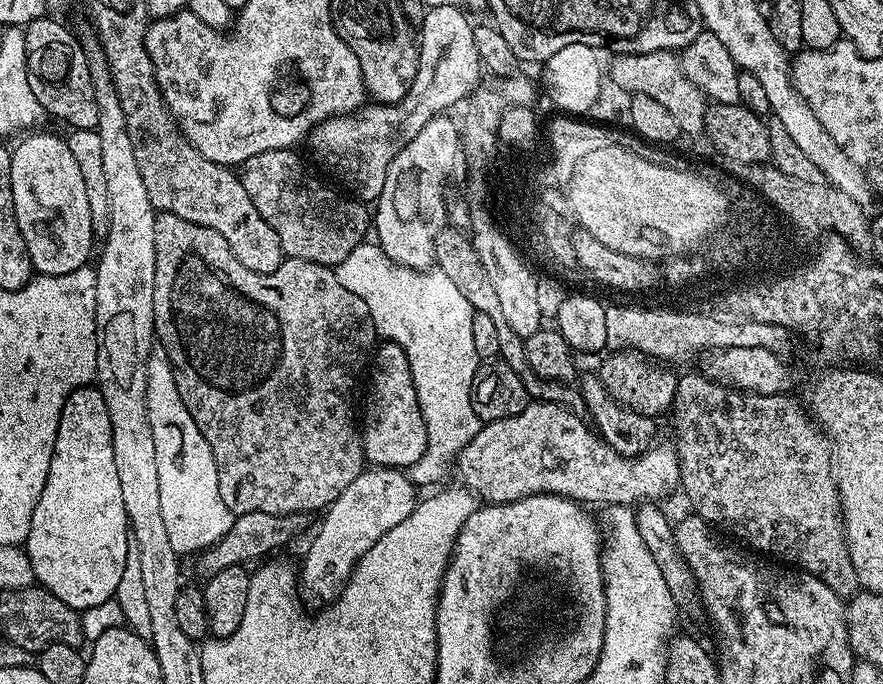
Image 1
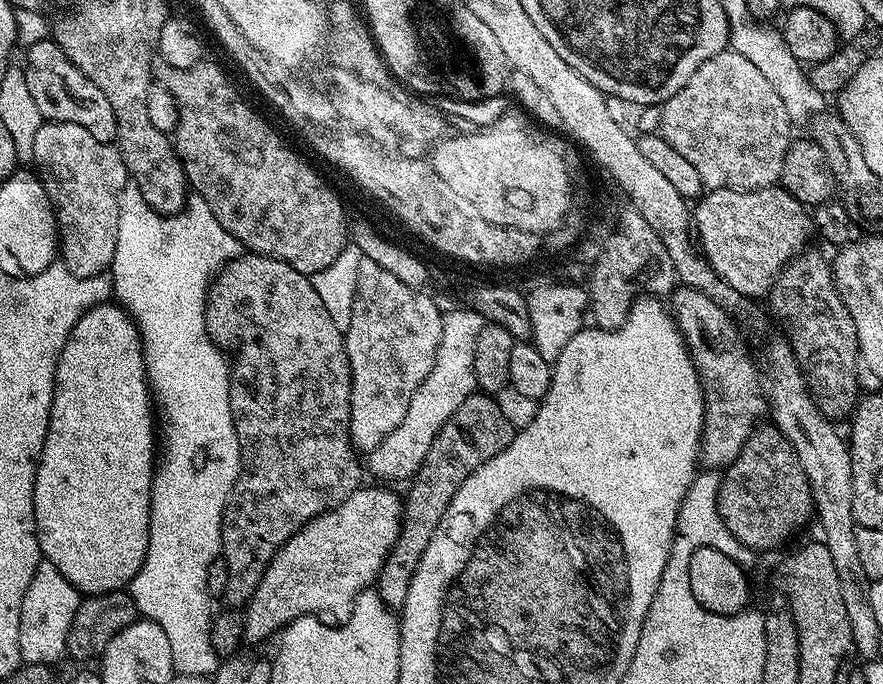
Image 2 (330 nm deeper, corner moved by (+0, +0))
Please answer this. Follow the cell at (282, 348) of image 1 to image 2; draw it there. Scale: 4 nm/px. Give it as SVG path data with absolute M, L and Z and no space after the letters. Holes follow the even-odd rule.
M241 254L224 265L219 272L215 273L212 283L208 286L208 299L204 302L204 317L206 318L206 330L209 338L222 349L231 350L233 348L236 351L236 360L234 356L230 364L232 377L230 382L230 410L238 434L240 458L246 470L241 471L236 485L232 487L232 495L224 506L224 520L220 523L220 547L222 559L228 566L228 577L222 599L228 603L225 605L229 609L240 610L247 604L254 594L254 590L258 590L258 582L262 582L262 574L268 563L274 558L276 551L307 520L313 520L323 512L328 512L334 506L338 506L355 488L361 487L360 468L362 472L362 460L357 449L352 447L352 435L348 433L348 427L352 421L350 418L352 371L348 365L348 355L344 349L344 333L341 328L334 326L334 318L330 318L330 314L326 314L326 306L322 306L322 298L318 298L318 290L314 290L311 279L302 275L301 272L296 272L294 266L290 266L278 258Z

